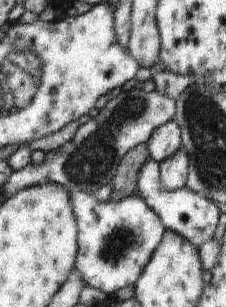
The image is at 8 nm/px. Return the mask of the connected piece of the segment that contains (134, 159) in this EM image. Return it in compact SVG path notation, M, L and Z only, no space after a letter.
M140 143L131 148L120 160L116 175L111 180L112 193L110 200L121 201L137 192L137 180L140 167L151 156L147 143Z

